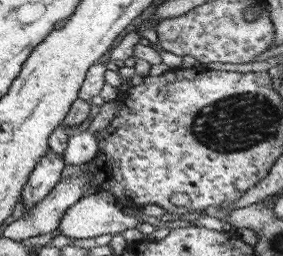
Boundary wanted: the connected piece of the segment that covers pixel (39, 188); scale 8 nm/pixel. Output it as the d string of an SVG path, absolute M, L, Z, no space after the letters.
M47 149L47 154L39 159L20 193L25 212L37 205L37 202L51 191L51 188L60 180L64 166L63 157Z

